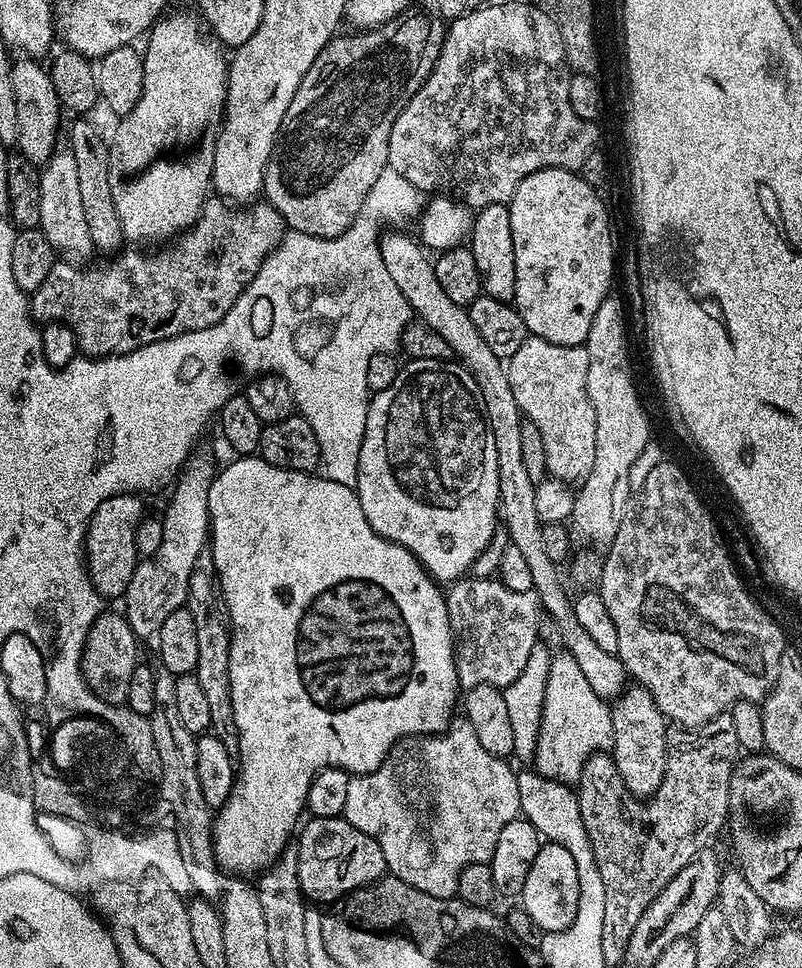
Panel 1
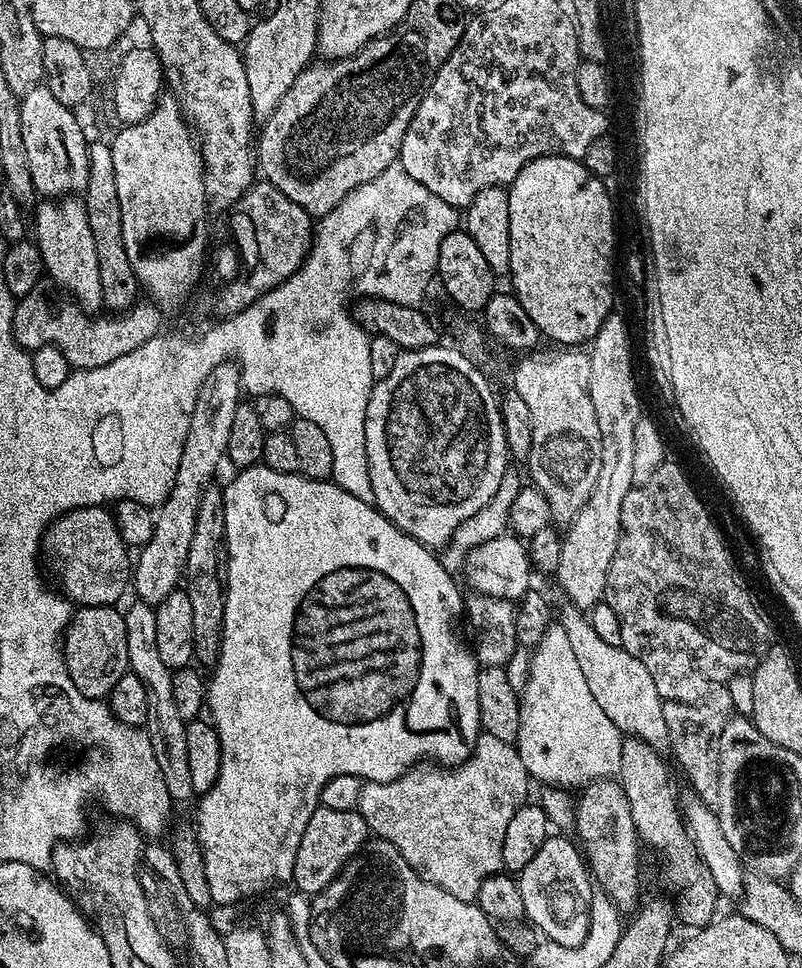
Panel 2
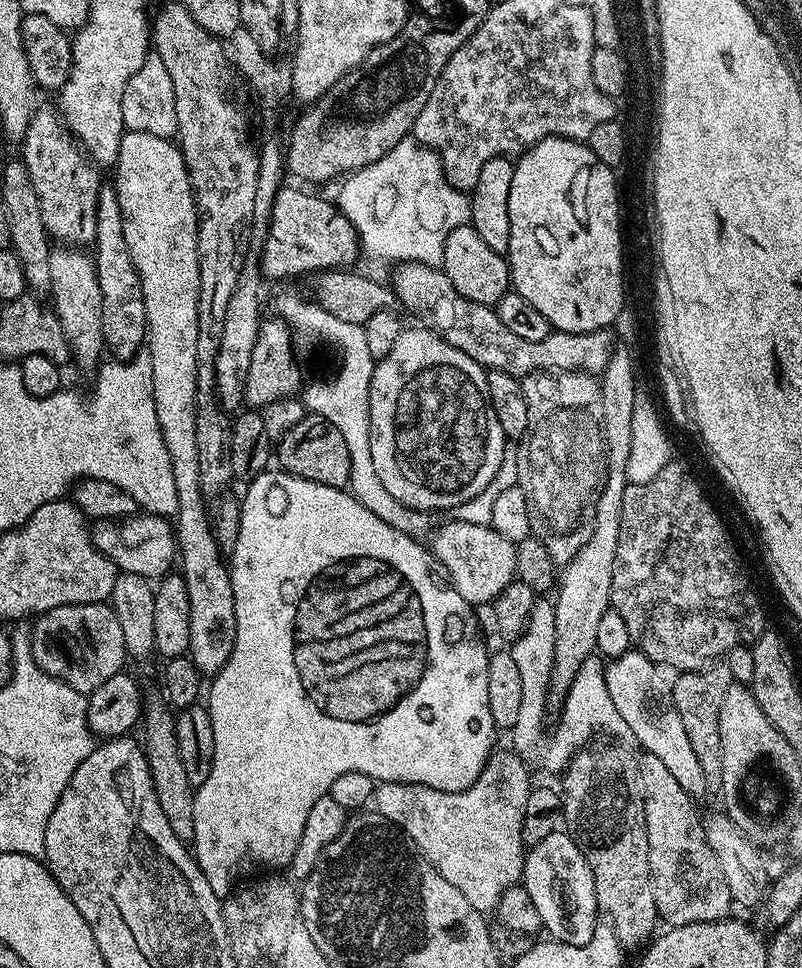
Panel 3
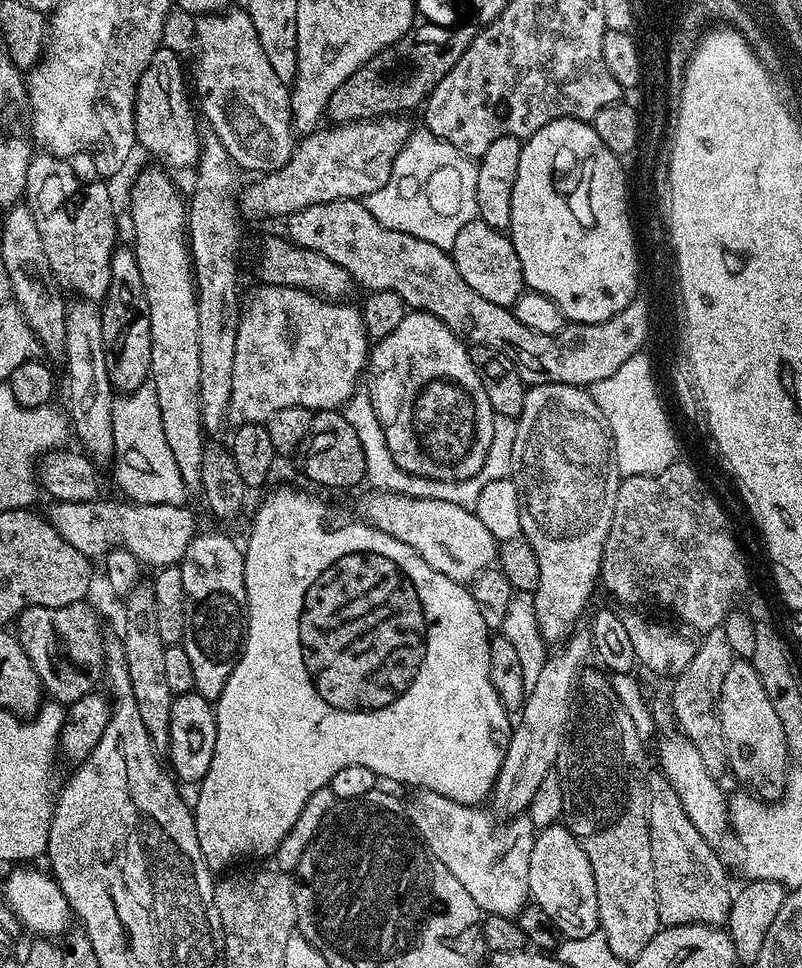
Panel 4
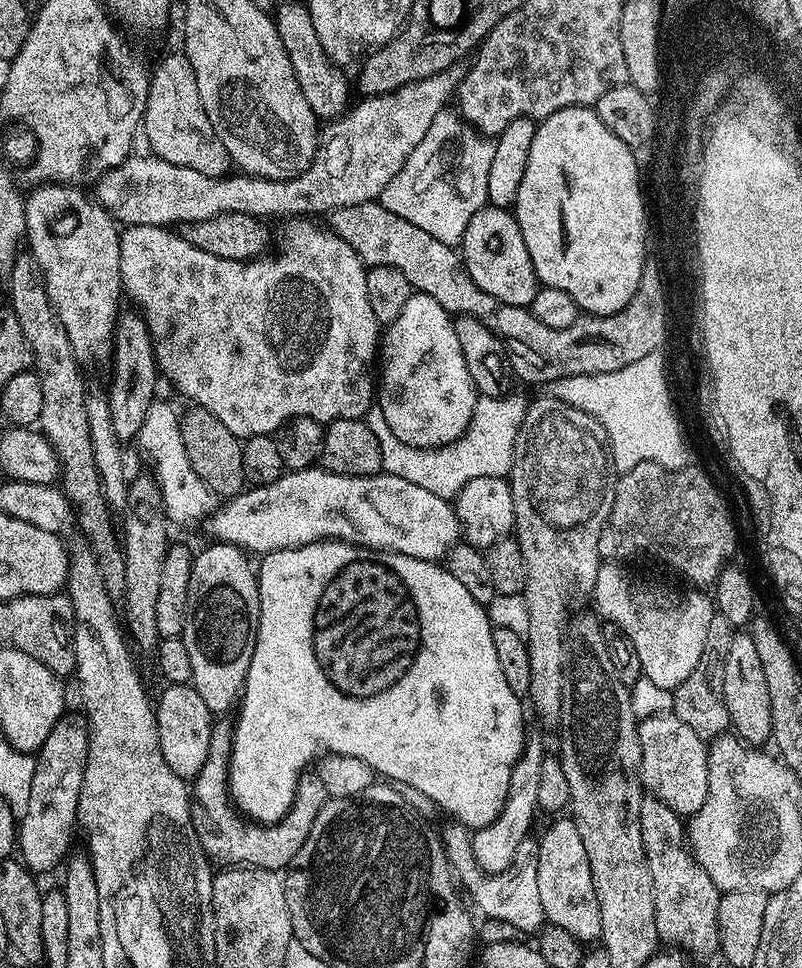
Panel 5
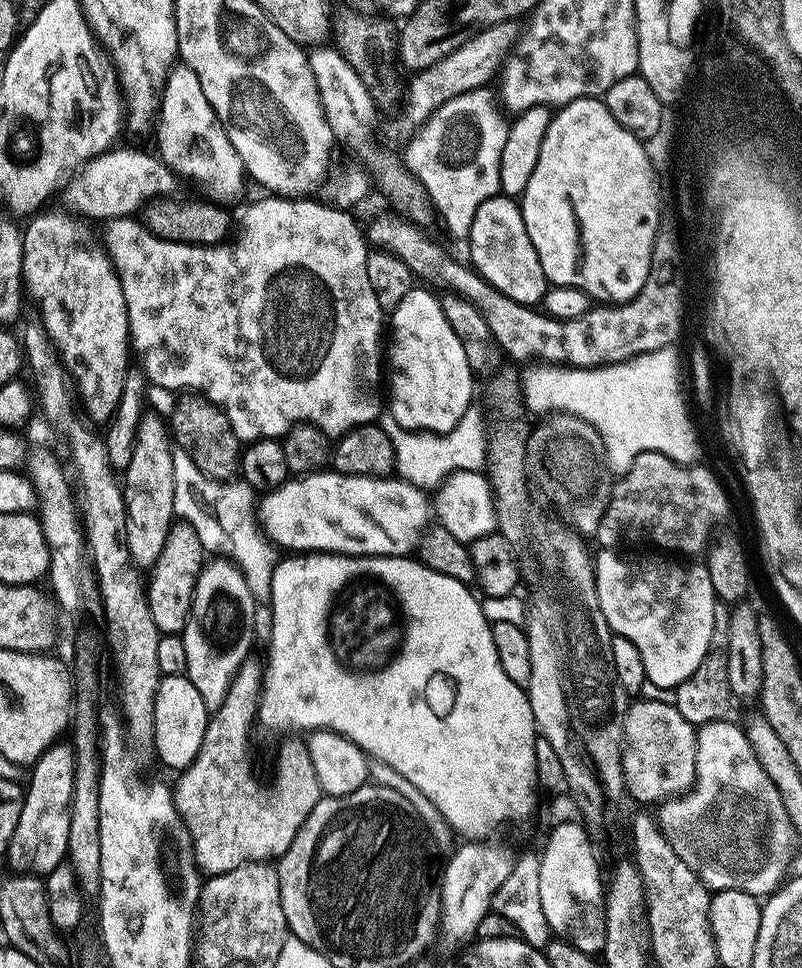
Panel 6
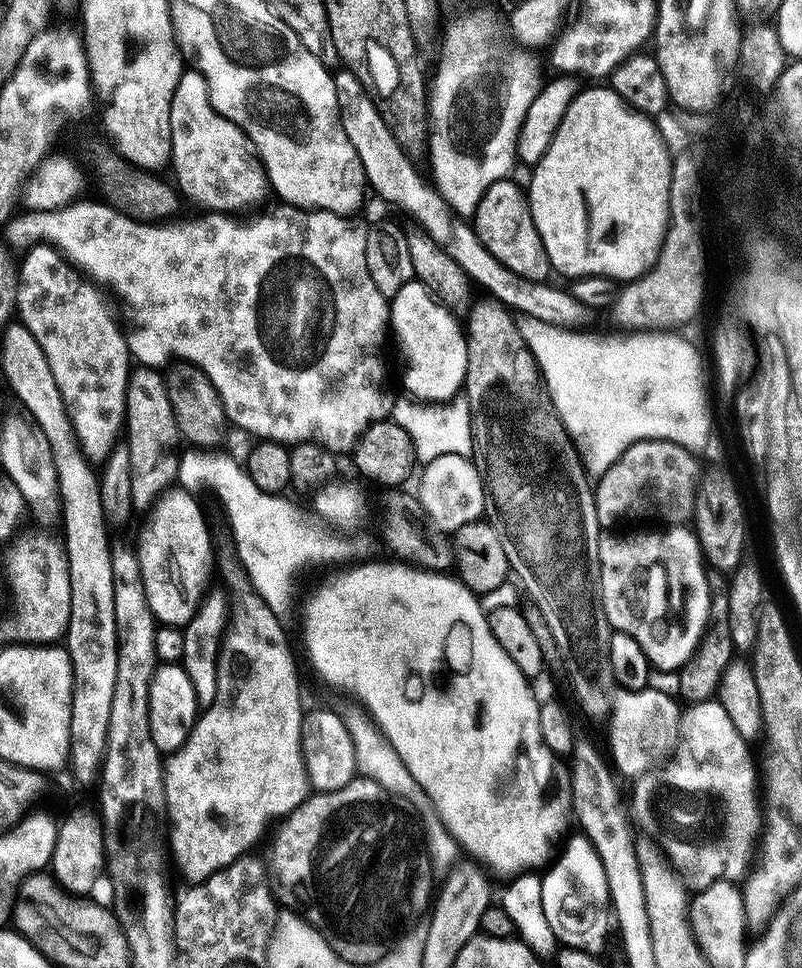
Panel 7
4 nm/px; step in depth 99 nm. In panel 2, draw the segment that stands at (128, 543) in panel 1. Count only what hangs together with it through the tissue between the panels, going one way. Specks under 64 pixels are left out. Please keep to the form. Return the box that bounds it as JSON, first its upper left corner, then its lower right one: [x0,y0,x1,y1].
[42,504,134,608]

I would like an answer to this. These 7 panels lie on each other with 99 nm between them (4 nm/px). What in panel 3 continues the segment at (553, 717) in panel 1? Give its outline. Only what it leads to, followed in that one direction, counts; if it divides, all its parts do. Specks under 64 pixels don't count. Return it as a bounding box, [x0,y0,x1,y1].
[509,598,629,774]

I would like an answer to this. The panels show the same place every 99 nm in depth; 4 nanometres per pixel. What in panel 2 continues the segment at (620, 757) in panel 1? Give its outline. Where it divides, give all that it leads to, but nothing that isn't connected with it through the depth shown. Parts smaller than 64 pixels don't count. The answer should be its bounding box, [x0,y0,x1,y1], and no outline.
[618,739,718,930]

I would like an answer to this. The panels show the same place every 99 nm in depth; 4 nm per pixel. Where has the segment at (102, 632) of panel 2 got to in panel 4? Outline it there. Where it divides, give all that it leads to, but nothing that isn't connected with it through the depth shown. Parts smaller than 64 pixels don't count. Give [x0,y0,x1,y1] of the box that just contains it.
[14,602,105,705]

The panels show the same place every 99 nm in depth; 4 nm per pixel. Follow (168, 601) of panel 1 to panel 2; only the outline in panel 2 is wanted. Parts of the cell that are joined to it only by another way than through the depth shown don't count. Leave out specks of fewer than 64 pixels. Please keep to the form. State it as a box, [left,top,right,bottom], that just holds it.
[134,362,242,606]

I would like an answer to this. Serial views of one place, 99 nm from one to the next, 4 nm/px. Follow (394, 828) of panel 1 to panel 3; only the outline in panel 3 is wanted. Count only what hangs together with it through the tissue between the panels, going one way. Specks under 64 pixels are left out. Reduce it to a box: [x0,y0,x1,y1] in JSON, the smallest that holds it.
[374,750,530,914]

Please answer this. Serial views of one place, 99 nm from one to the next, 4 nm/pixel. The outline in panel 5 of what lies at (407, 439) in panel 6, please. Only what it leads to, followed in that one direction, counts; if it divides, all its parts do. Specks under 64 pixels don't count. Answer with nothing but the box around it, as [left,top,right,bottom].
[366,394,528,498]

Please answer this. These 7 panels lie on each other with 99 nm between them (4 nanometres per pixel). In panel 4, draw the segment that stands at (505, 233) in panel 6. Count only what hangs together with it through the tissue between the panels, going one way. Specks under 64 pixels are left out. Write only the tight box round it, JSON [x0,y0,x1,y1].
[450,218,526,308]

